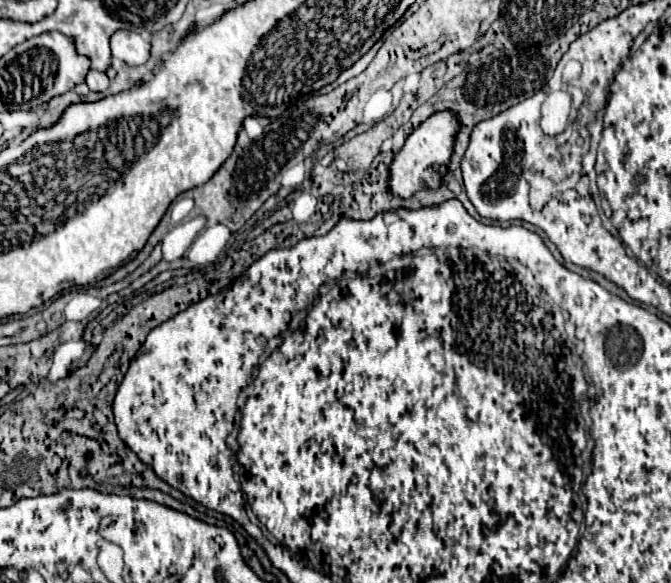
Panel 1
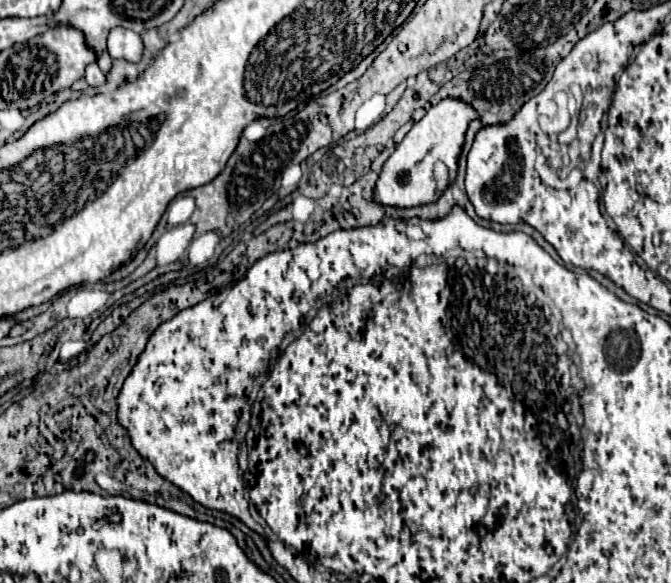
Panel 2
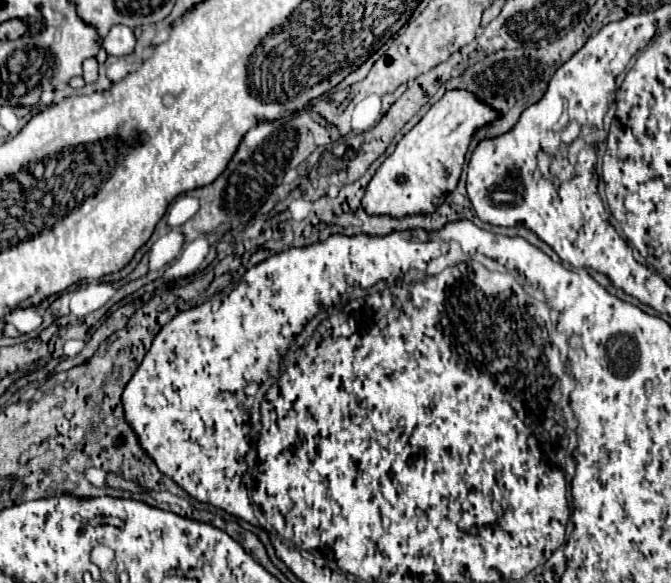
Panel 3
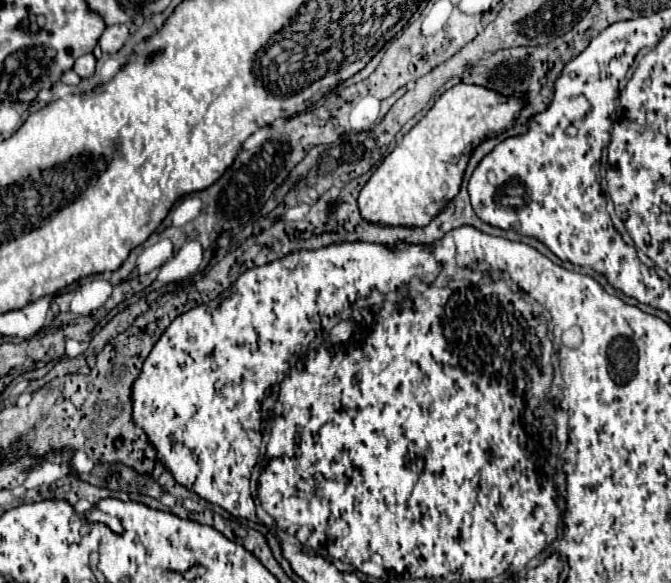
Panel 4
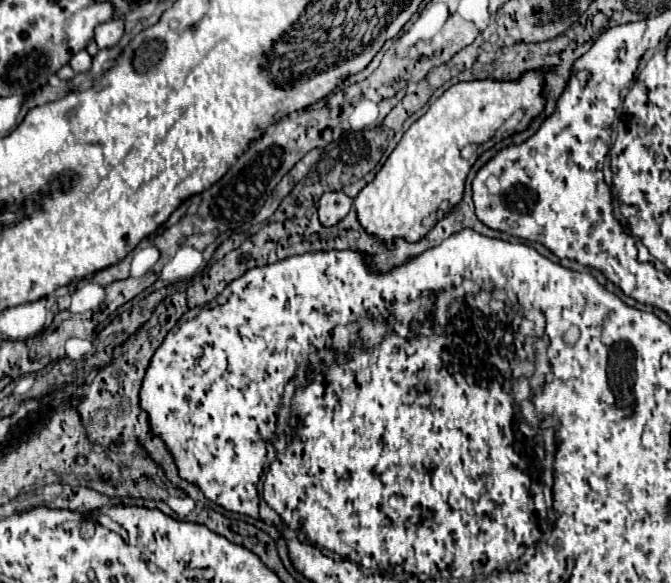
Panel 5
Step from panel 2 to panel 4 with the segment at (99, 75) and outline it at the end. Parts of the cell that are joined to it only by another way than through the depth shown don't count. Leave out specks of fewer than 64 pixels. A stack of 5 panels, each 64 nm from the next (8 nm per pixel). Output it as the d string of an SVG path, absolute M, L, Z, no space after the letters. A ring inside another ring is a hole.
M94 54L80 56L80 60L76 60L76 64L74 64L74 72L80 78L90 78L94 74Z

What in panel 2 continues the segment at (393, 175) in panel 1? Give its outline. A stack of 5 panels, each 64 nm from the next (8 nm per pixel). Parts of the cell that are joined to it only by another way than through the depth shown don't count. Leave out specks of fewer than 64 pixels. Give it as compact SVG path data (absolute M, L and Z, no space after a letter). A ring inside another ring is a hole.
M448 96L440 100L436 106L432 106L426 112L426 116L420 122L416 122L412 130L404 136L404 140L396 146L394 154L384 162L382 172L376 180L374 200L380 206L394 206L394 208L432 204L432 196L438 190L438 184L434 180L434 164L444 162L450 172L450 182L456 178L464 136L472 120L476 120L476 108L472 108L472 104L464 104L464 100Z

